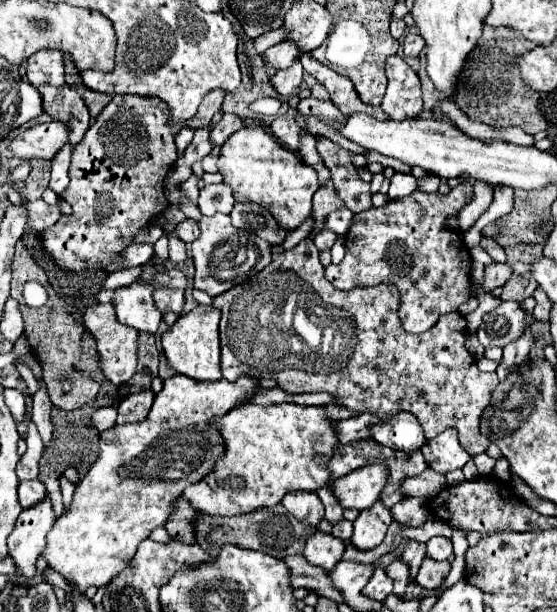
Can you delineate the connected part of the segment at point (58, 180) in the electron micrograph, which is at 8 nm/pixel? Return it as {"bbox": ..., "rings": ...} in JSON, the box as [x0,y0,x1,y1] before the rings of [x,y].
{"bbox":[49,145,71,195],"rings":[[[65,145],[55,157],[51,165],[51,179],[49,179],[49,189],[53,189],[57,195],[65,191],[69,183],[69,161],[71,161],[71,145]]]}

